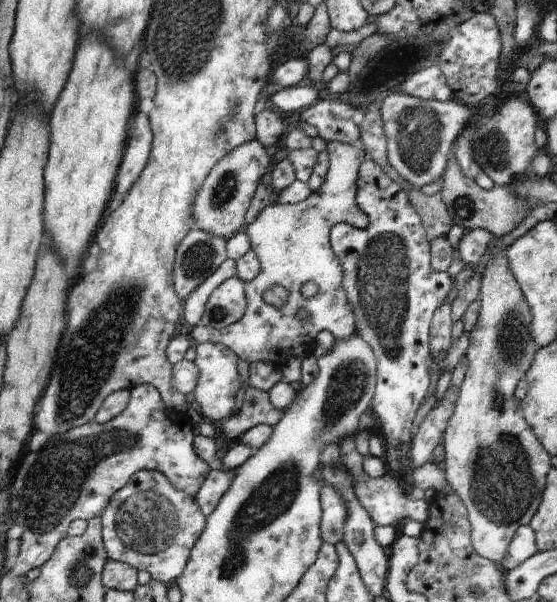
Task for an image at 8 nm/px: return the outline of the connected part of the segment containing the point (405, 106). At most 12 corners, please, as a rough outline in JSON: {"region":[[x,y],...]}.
{"region":[[393,92],[379,112],[388,164],[442,179],[474,109]]}

